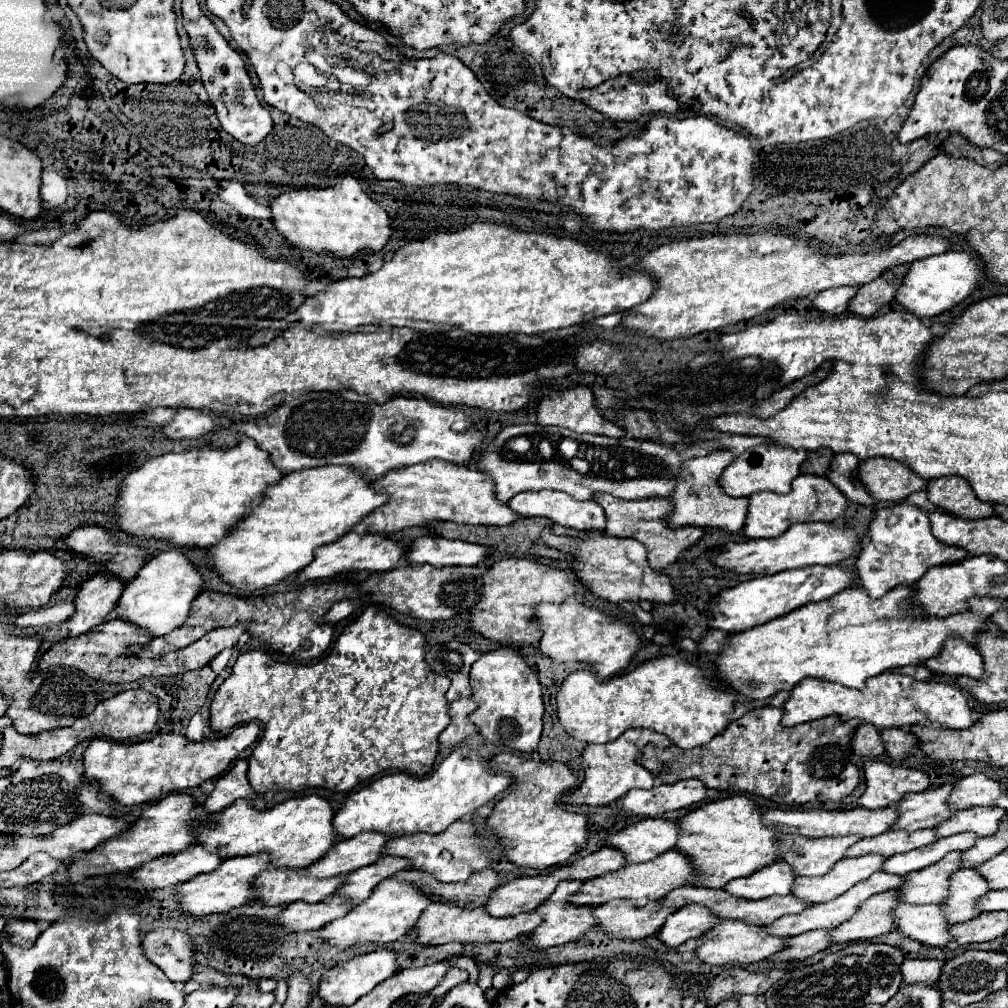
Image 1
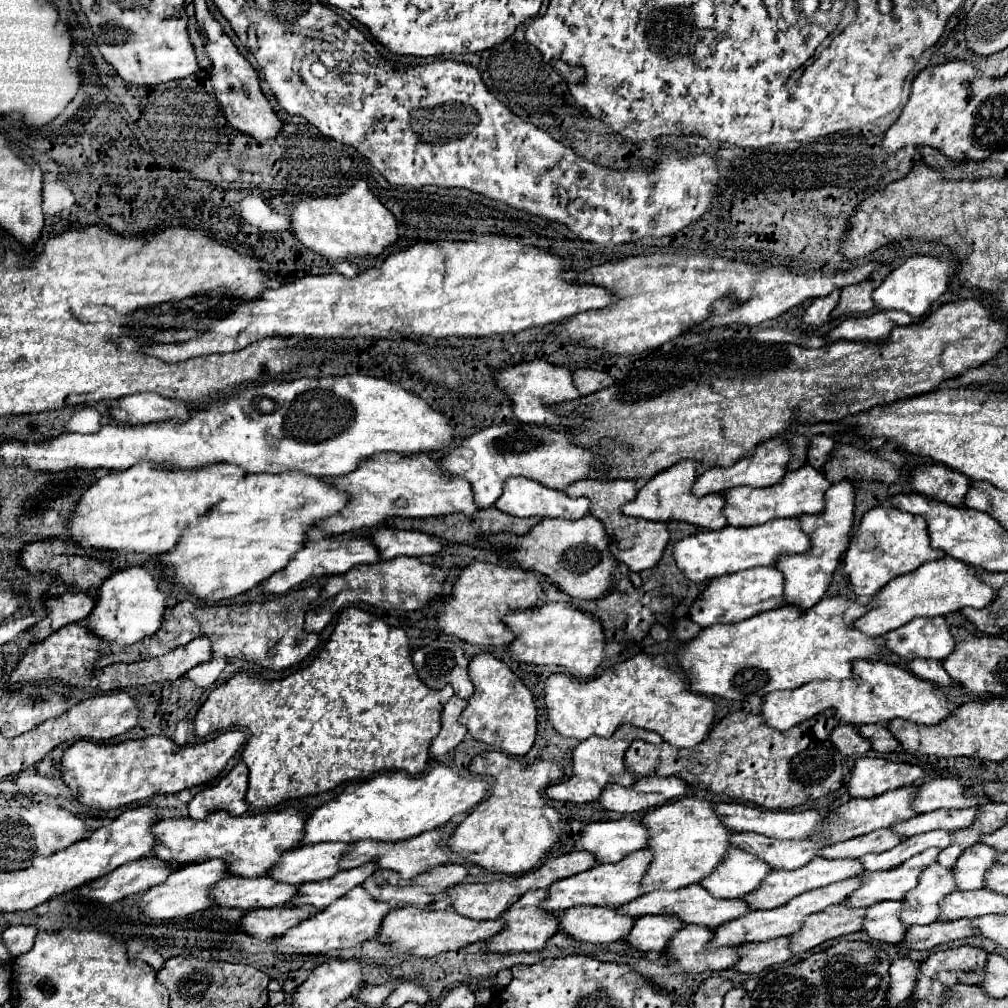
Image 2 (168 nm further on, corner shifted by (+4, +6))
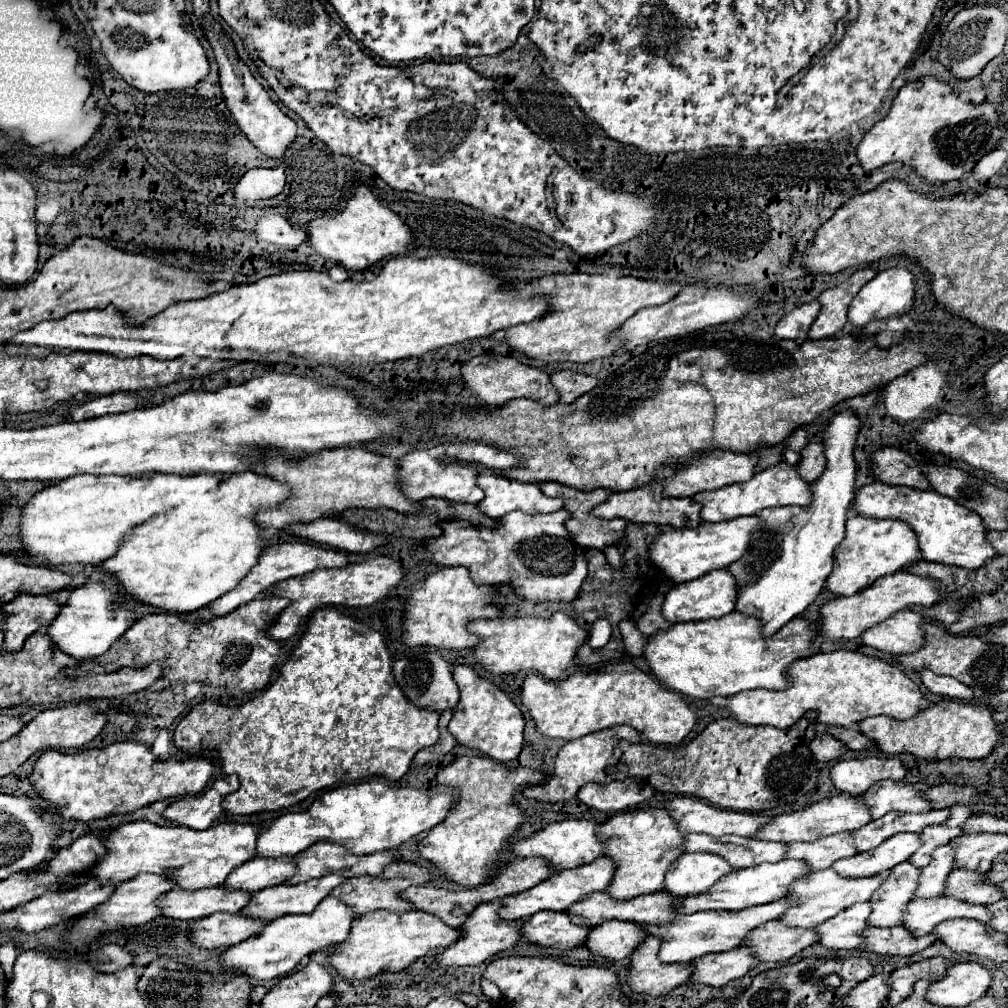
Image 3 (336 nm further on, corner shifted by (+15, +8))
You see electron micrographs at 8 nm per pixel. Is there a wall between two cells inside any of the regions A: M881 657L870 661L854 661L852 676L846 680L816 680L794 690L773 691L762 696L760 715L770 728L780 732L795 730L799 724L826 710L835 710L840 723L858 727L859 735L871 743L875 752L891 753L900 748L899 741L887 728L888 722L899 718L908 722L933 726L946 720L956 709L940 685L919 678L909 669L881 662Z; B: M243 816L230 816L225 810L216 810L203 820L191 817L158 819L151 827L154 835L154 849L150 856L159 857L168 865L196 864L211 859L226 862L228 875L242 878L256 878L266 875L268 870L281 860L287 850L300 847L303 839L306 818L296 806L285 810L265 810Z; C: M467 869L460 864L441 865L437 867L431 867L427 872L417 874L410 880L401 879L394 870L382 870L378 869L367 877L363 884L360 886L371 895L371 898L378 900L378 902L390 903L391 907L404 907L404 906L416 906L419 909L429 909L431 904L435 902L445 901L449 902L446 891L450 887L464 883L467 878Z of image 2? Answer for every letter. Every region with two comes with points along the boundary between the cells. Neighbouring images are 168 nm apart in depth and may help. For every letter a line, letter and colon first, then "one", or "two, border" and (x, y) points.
A: two, border (886, 725), (883, 723), (867, 723), (858, 727)
B: one
C: one

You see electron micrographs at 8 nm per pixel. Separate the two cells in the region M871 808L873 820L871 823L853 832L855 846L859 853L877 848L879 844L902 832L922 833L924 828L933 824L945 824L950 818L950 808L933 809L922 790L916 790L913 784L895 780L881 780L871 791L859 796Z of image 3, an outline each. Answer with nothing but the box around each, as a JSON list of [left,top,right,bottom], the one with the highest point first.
[[859,780,933,820],[853,808,950,853]]

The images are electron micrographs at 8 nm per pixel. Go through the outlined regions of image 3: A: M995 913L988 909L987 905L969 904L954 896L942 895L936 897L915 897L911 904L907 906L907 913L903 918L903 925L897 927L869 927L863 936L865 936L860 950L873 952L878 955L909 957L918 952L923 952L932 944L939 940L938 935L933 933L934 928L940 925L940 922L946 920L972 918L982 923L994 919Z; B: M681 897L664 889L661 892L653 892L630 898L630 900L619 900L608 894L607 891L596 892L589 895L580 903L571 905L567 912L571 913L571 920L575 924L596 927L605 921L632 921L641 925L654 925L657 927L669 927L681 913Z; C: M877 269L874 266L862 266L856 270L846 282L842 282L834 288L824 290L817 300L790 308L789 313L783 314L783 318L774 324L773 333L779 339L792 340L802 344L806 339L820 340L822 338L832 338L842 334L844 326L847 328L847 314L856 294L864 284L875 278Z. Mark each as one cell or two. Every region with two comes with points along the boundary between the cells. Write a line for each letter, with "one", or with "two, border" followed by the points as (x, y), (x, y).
A: two, border (903, 926), (917, 935), (932, 933)
B: one
C: two, border (817, 300), (821, 307), (808, 328), (808, 338)

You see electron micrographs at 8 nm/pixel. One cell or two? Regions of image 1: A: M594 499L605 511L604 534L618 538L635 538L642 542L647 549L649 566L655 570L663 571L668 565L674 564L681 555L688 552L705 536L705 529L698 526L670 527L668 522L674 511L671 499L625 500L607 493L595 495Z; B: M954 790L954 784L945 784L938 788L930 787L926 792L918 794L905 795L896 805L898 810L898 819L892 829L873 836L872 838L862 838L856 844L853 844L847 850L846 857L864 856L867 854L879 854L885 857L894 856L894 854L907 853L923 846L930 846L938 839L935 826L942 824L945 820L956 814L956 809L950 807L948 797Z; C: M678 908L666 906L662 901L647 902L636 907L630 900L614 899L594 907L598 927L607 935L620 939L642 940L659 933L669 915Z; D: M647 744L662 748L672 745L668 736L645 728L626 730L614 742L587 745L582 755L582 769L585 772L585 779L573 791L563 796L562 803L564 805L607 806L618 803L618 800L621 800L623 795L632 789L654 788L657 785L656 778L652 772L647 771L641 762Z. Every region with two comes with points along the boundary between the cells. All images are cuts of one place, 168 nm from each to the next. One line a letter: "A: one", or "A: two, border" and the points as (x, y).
A: one
B: two, border (892, 829), (902, 829), (909, 832), (926, 827), (934, 829)
C: one
D: one

